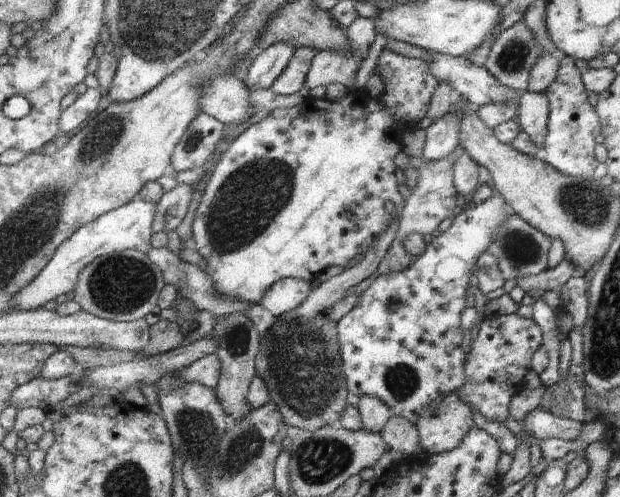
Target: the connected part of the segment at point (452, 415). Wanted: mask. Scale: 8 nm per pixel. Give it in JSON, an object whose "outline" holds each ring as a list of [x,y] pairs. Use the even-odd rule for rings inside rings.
{"outline":[[[454,392],[448,394],[441,402],[428,406],[416,425],[425,454],[434,455],[456,449],[476,423],[474,423],[474,413],[470,411],[470,405],[464,403],[458,393]]]}

